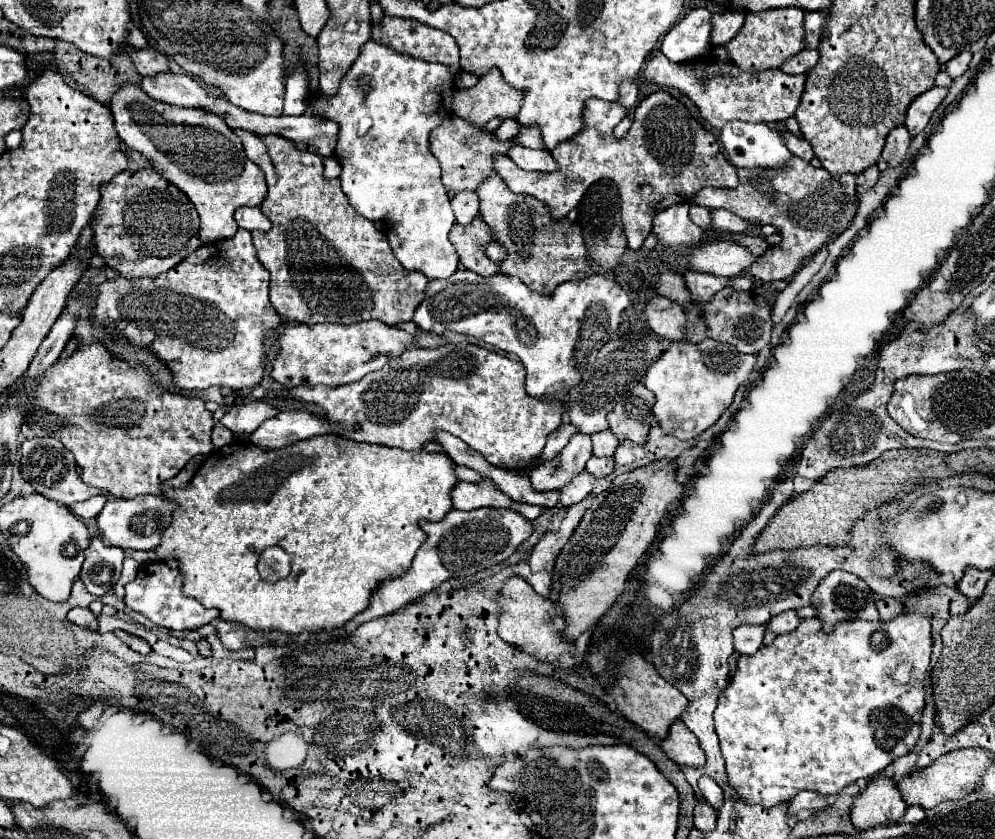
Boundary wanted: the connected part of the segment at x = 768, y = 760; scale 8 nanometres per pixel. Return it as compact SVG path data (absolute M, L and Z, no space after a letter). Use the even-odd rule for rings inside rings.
M900 615L892 621L844 621L834 627L832 633L824 633L820 619L802 619L796 631L786 635L778 635L772 645L762 645L754 655L740 655L738 669L730 679L728 687L720 693L718 707L714 711L714 729L720 739L720 751L726 761L726 773L730 779L730 787L736 791L748 805L764 805L774 807L780 803L790 803L800 791L816 791L820 795L840 793L846 785L854 783L856 779L868 779L886 769L894 759L906 755L918 735L920 735L920 717L924 711L924 681L930 667L930 653L932 653L932 635L930 635L930 619L926 615Z

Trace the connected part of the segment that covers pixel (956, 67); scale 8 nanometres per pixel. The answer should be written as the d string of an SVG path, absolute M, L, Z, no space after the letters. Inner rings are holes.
M962 51L960 55L956 55L954 59L950 59L950 61L946 63L946 71L948 71L948 75L954 77L954 79L960 77L960 75L964 75L966 69L968 69L968 65L970 65L970 61L972 61L972 53Z

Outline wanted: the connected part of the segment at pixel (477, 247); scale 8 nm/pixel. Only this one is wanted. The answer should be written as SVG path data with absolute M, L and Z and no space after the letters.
M478 217L470 225L454 225L450 231L450 241L458 251L460 263L482 277L492 277L498 273L496 263L492 263L482 247L492 241L492 233L488 231L488 225Z

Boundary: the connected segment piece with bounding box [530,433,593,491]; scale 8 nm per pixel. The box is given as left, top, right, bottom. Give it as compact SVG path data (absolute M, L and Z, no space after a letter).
M576 433L570 443L552 459L540 463L532 473L530 481L536 491L554 491L564 487L572 477L582 473L586 462L593 456L590 435Z

